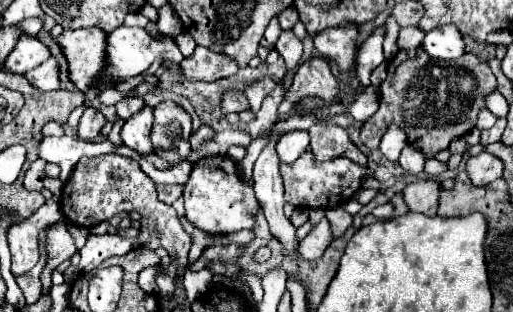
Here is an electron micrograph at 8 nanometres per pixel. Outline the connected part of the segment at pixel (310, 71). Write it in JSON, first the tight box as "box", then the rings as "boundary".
{"box":[279,57,337,119],"boundary":[[[311,57],[301,63],[297,75],[293,77],[293,85],[287,97],[279,105],[279,119],[287,119],[293,103],[301,101],[303,97],[321,97],[333,99],[337,95],[337,79],[329,69],[329,61],[323,57]]]}

